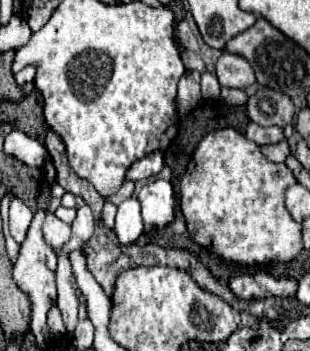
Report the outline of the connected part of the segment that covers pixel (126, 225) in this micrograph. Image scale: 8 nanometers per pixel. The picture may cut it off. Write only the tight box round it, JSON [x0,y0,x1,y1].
[115,198,143,244]

